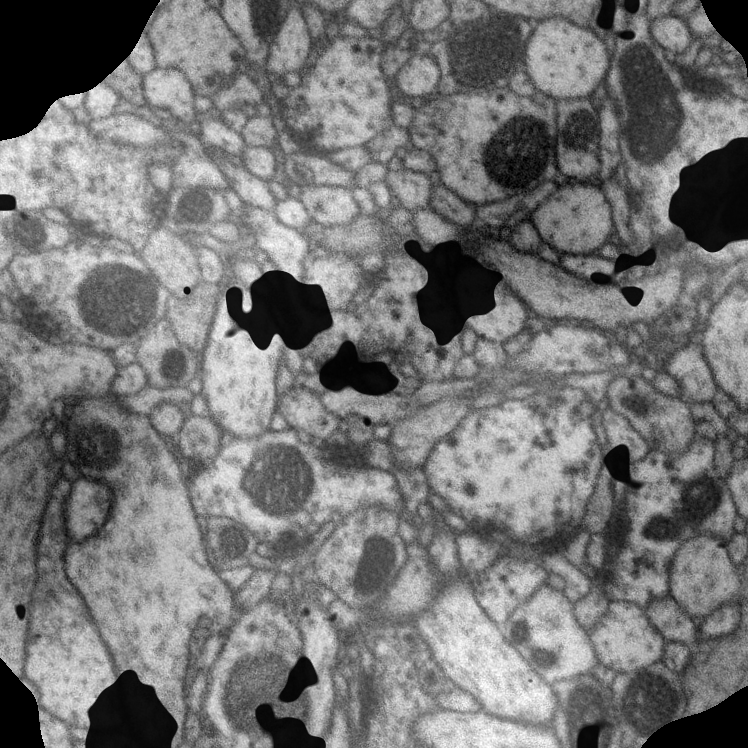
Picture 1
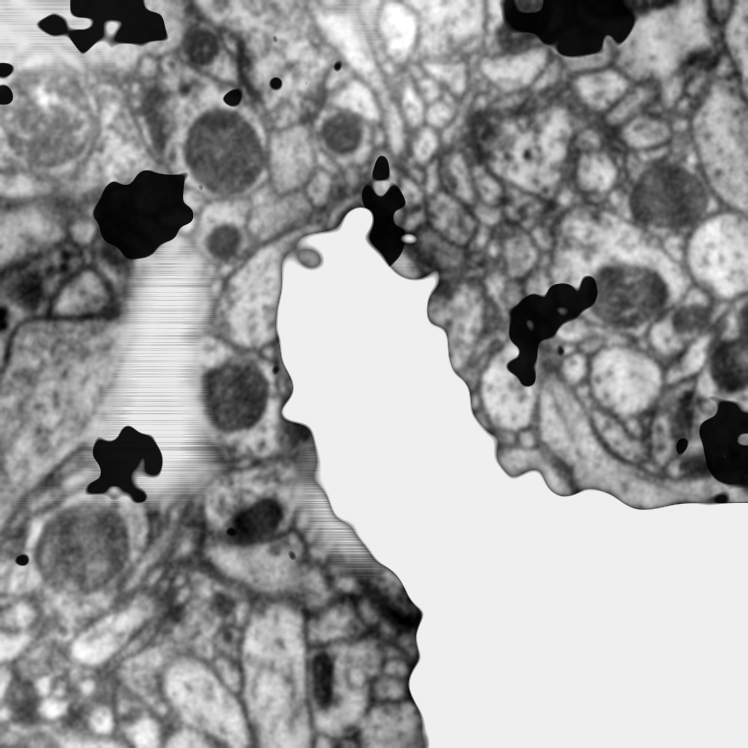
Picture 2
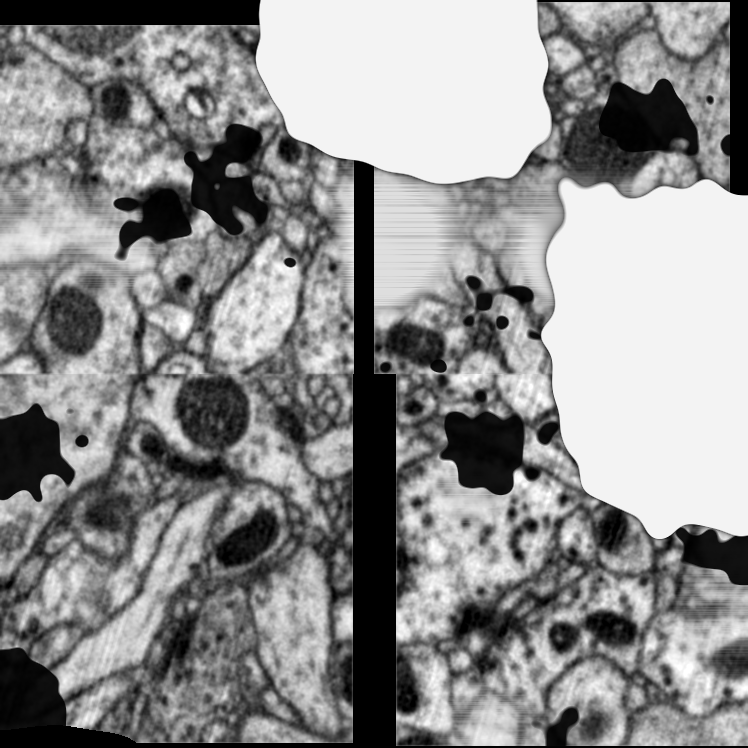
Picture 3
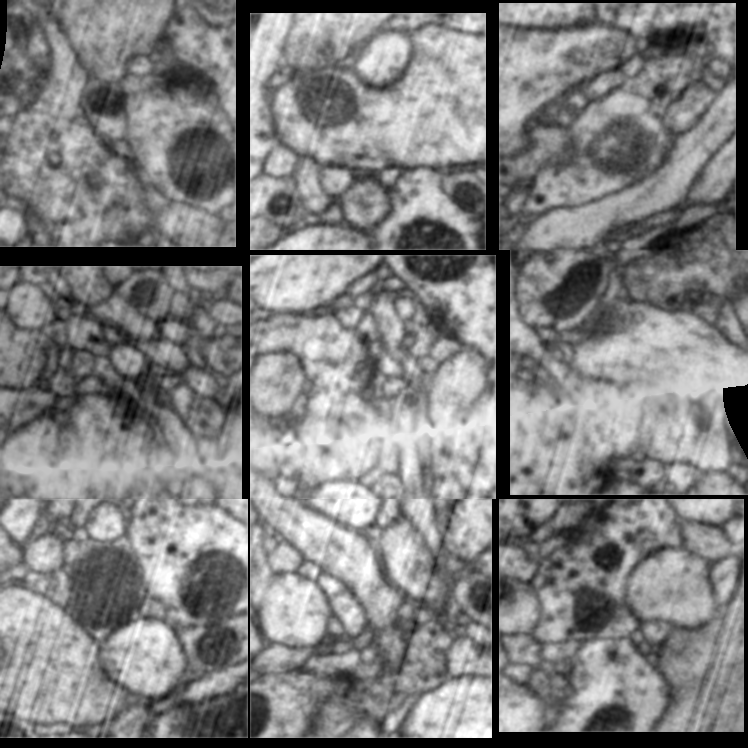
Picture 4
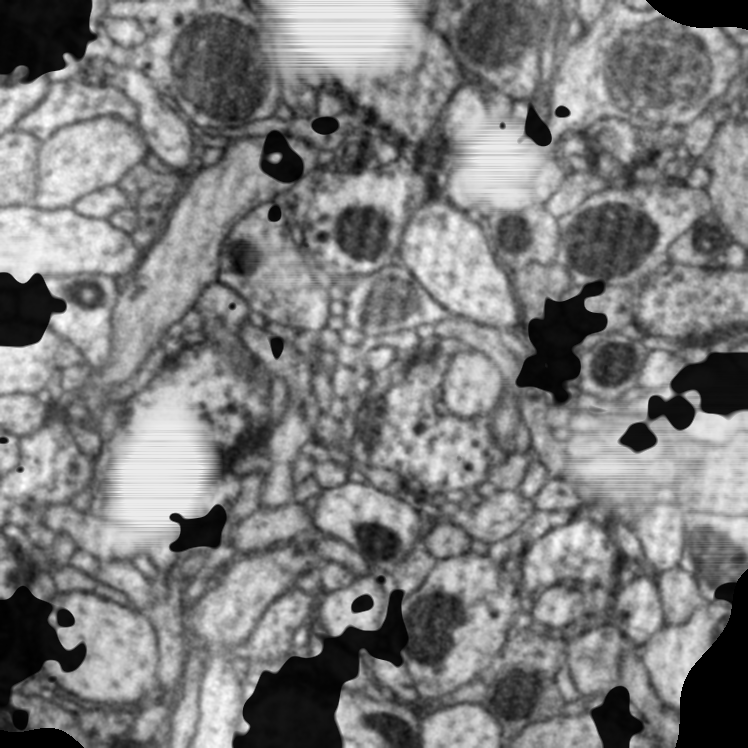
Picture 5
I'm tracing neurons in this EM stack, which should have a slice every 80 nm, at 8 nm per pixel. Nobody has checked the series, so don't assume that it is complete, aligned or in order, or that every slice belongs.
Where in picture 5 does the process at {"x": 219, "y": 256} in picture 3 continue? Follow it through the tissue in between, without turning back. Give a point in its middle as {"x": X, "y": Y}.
{"x": 539, "y": 288}

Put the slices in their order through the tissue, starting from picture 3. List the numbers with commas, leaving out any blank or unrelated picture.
3, 4, 1, 2, 5

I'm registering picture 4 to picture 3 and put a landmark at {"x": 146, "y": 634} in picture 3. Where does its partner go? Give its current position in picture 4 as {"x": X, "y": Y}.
{"x": 657, "y": 203}

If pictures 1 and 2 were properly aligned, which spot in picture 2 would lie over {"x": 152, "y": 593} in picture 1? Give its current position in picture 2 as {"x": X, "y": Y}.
{"x": 63, "y": 401}

